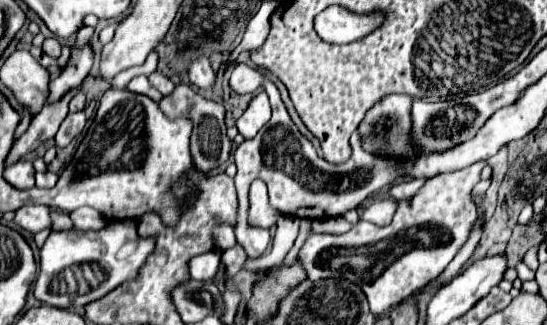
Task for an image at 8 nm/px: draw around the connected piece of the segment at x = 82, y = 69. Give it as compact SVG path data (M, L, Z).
M83 26L79 32L77 32L77 38L75 42L71 44L71 54L69 54L69 60L65 64L65 68L61 70L59 78L53 80L49 84L49 98L47 98L47 104L51 102L57 102L67 90L75 88L77 84L81 84L81 80L89 74L91 66L93 66L93 46L91 46L91 38L95 29L91 26Z

